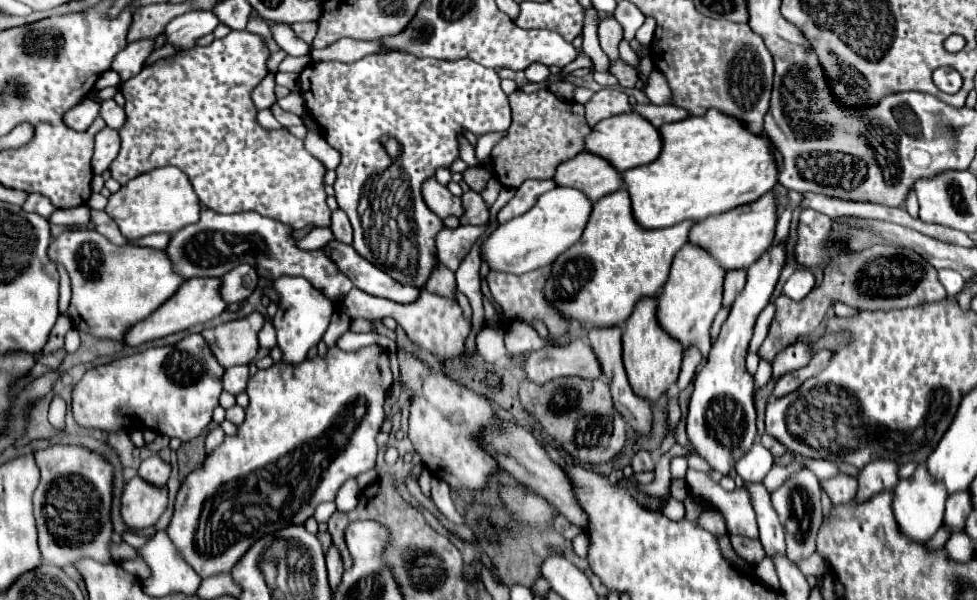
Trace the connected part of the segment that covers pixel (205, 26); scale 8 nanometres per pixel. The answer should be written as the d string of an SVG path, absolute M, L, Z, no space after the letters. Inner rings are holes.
M201 9L201 11L193 11L193 13L183 13L181 17L175 17L167 27L167 39L169 43L177 45L181 51L191 49L195 45L195 41L207 33L211 33L215 27L219 25L217 15L213 13L213 9Z

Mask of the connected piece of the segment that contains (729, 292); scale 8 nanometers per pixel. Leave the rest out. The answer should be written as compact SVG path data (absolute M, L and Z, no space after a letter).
M737 269L737 271L729 271L725 275L725 291L723 291L723 307L725 309L731 309L733 301L737 299L737 295L743 291L747 283L747 273L743 269Z

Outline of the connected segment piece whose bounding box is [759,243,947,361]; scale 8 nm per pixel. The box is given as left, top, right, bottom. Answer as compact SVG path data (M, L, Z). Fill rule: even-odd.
M873 245L869 249L859 251L851 261L847 257L841 257L839 261L831 263L829 269L825 269L823 283L815 287L803 301L791 301L785 295L779 295L775 299L777 313L771 321L769 335L765 343L759 349L759 355L773 361L775 353L779 353L783 347L795 343L799 337L805 337L807 333L813 333L819 323L823 321L827 309L835 301L845 301L847 305L867 309L867 311L891 311L891 309L905 309L915 307L919 303L933 303L945 299L947 293L943 285L937 279L937 269L933 269L921 255L917 255L911 249L905 249L899 245Z

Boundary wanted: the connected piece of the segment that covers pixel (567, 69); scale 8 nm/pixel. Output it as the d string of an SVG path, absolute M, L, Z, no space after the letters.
M579 53L575 61L562 68L561 75L569 75L574 70L580 68L593 69L593 62L591 61L589 56L585 55L585 53Z

